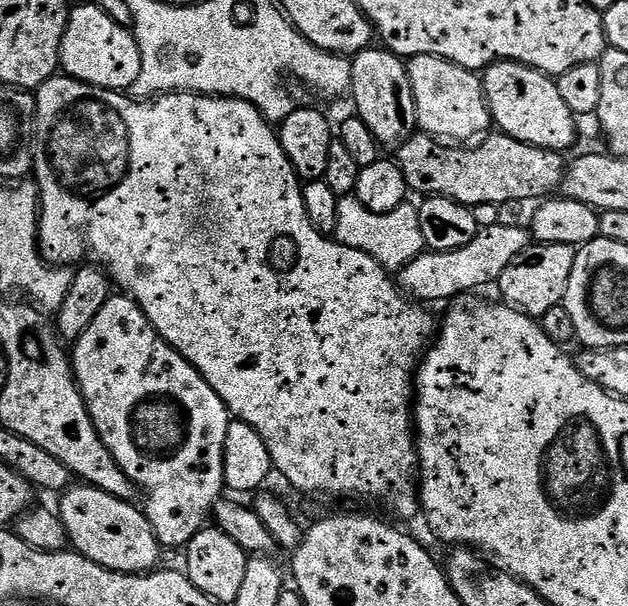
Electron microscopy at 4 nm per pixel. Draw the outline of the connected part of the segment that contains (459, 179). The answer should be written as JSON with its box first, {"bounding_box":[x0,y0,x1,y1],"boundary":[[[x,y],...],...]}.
{"bounding_box":[395,131,567,207],"boundary":[[[417,131],[412,137],[401,142],[396,150],[398,153],[395,154],[395,160],[403,179],[414,194],[446,197],[470,207],[504,207],[508,201],[536,202],[560,190],[567,168],[566,158],[561,153],[552,153],[549,149],[528,145],[514,137],[496,136],[486,136],[477,143],[482,145],[465,149],[469,147],[454,147],[452,144],[442,143],[436,137],[430,137],[428,133]]]}

